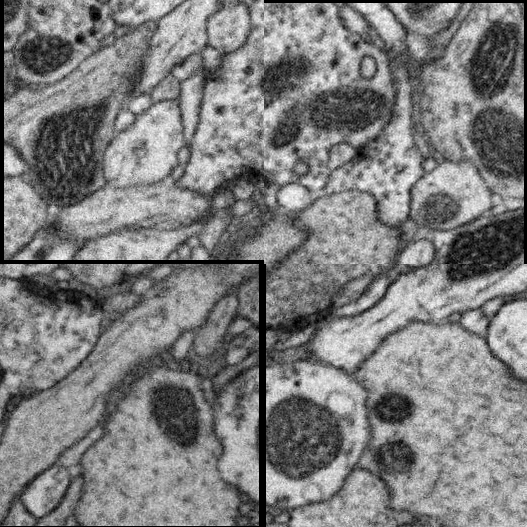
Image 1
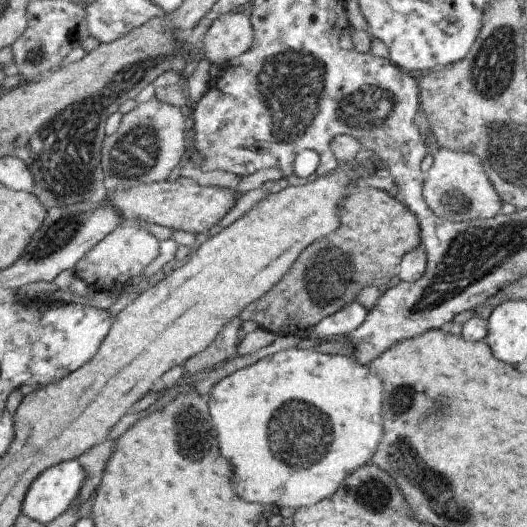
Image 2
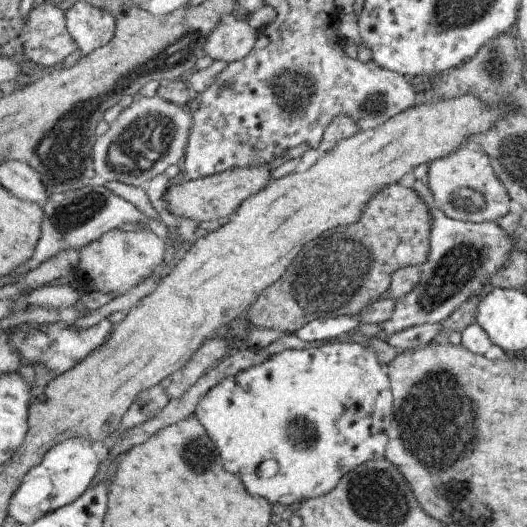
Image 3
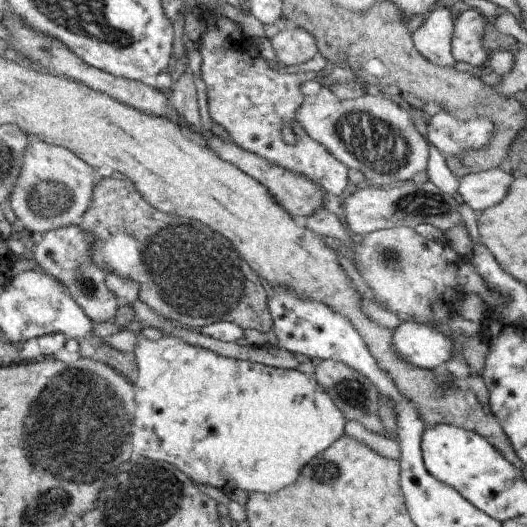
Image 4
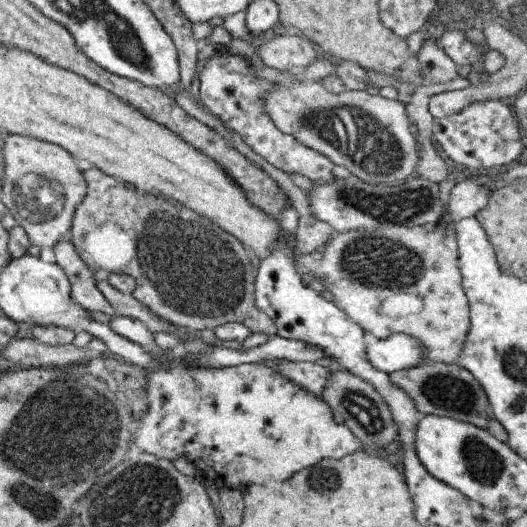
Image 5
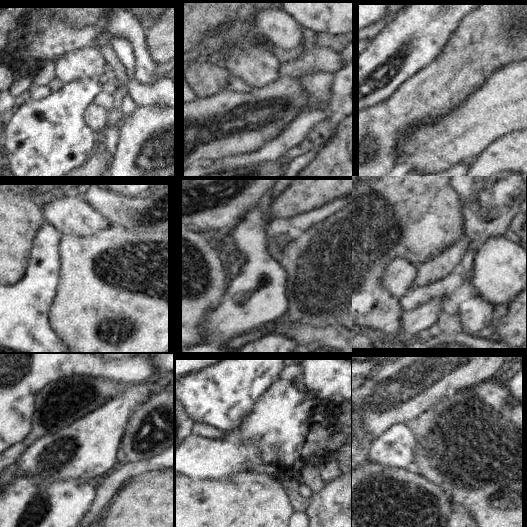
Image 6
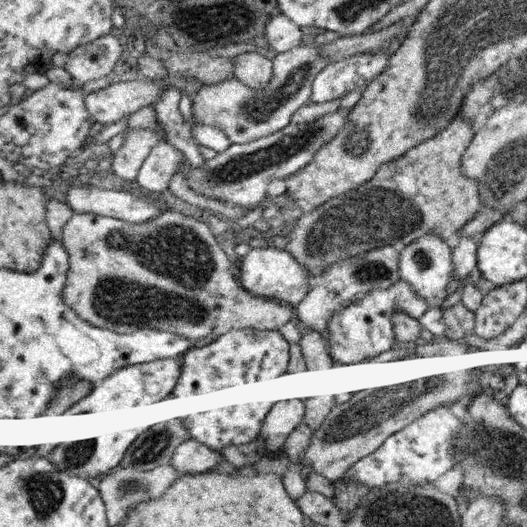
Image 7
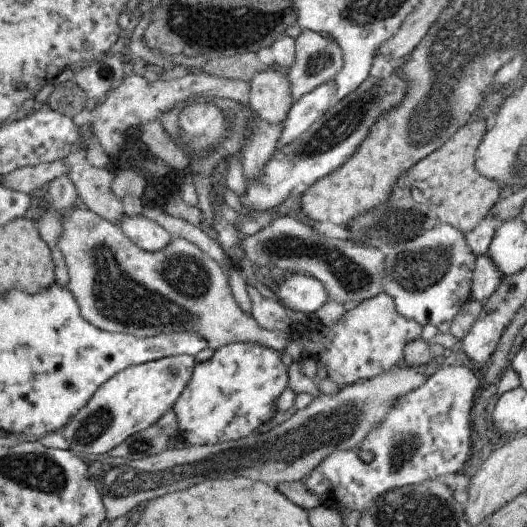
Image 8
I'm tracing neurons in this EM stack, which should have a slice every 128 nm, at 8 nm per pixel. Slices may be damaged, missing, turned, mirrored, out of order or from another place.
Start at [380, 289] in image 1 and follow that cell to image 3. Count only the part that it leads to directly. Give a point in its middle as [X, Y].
[329, 329]

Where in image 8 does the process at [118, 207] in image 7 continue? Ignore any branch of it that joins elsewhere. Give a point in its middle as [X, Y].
[150, 236]

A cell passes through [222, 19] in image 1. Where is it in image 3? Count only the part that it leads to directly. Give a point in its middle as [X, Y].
[230, 43]

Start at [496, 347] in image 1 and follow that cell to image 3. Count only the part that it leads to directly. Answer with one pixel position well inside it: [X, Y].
[509, 316]

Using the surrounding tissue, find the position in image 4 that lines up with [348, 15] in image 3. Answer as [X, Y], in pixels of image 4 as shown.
[178, 15]

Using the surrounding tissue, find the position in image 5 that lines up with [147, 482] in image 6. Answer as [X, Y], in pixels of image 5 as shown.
[376, 480]

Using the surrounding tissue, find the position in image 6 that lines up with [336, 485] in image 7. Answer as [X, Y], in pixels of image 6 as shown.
[334, 485]

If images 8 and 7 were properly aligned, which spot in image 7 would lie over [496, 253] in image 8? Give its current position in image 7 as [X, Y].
[495, 247]

